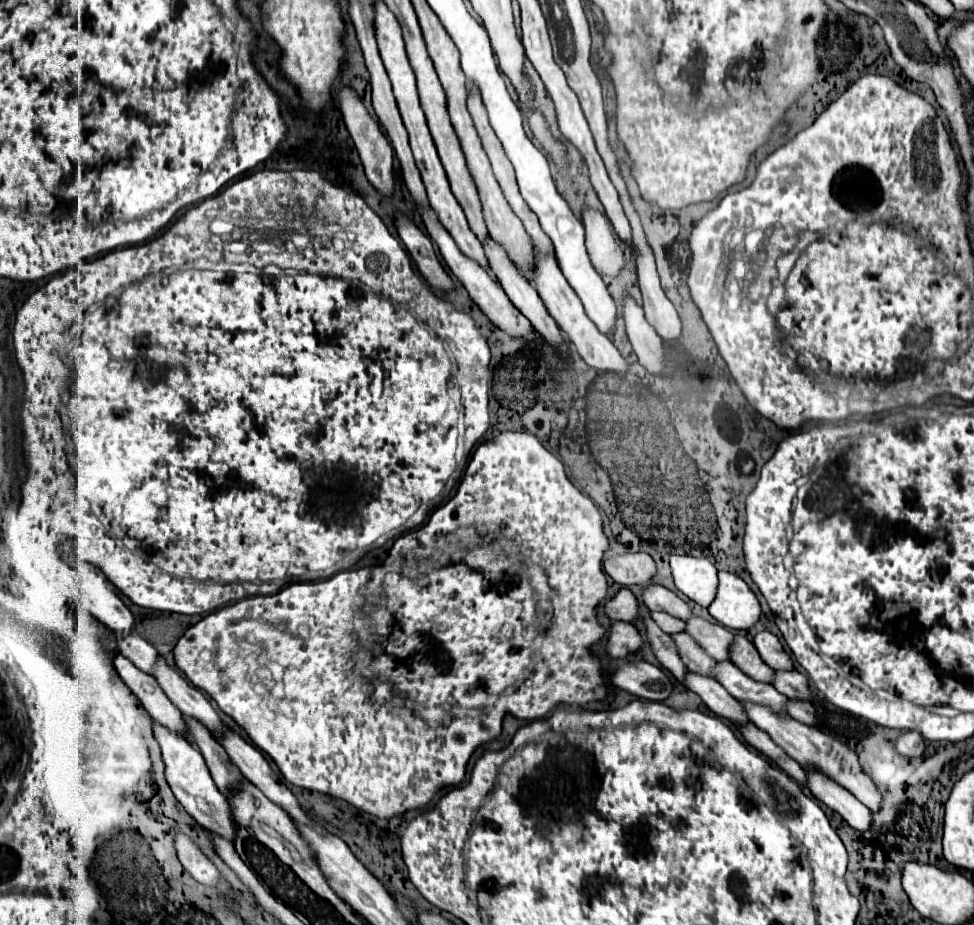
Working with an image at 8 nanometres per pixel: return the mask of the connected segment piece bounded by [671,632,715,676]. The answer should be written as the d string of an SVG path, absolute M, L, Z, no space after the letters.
M677 632L677 634L671 634L673 642L677 644L679 648L679 656L683 660L683 664L691 670L691 672L701 672L701 674L707 674L711 676L711 666L715 664L713 658L709 658L691 638L687 632Z

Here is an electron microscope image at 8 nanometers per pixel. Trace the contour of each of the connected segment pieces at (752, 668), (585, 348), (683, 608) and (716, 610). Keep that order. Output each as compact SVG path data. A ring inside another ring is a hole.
M735 634L733 642L729 646L729 658L733 664L737 664L737 668L741 668L745 674L753 676L755 680L769 682L769 676L773 676L773 670L761 660L753 642L741 634Z
M533 246L533 256L535 256L535 266L533 266L533 286L539 294L539 298L543 300L545 308L549 310L549 314L557 320L559 328L569 336L569 340L573 342L573 346L577 348L579 356L597 370L603 372L625 372L627 364L623 360L623 356L617 352L617 348L611 344L611 340L601 334L597 330L597 326L589 320L589 316L585 314L585 308L579 300L579 296L573 292L573 288L569 286L569 282L565 280L565 276L561 274L557 260L553 254L543 254L537 246Z
M659 584L643 586L643 604L649 610L663 610L673 616L679 616L681 620L687 620L687 616L691 614L689 606L679 596L675 596L671 590L667 590Z
M719 570L717 594L707 610L721 626L731 630L747 630L761 616L761 606L753 590L727 570Z

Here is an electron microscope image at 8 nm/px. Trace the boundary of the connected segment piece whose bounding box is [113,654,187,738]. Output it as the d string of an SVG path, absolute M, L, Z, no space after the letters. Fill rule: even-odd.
M117 654L113 662L115 662L115 668L117 668L119 676L123 678L123 682L139 698L139 702L151 714L151 718L157 718L167 728L173 728L173 732L187 738L187 728L185 728L181 712L171 704L171 700L165 696L165 692L161 690L157 680L153 680L151 674L145 674L143 670L139 670L123 654Z

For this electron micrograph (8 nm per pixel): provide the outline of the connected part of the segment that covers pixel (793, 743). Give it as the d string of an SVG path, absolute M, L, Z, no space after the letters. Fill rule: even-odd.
M739 700L739 704L747 712L749 720L755 726L759 726L761 730L765 730L771 736L771 740L775 744L779 744L793 760L797 760L799 764L805 764L805 760L813 760L813 764L821 764L821 768L825 768L825 772L829 772L829 776L833 776L833 780L837 780L841 786L849 788L849 792L853 792L853 796L857 796L869 810L879 810L881 794L879 794L877 786L873 784L873 780L861 770L855 752L845 748L835 738L829 738L827 734L823 734L815 726L807 726L807 724L801 724L793 718L781 716L775 710L771 710L769 706L761 706L761 704L755 704L749 700Z

